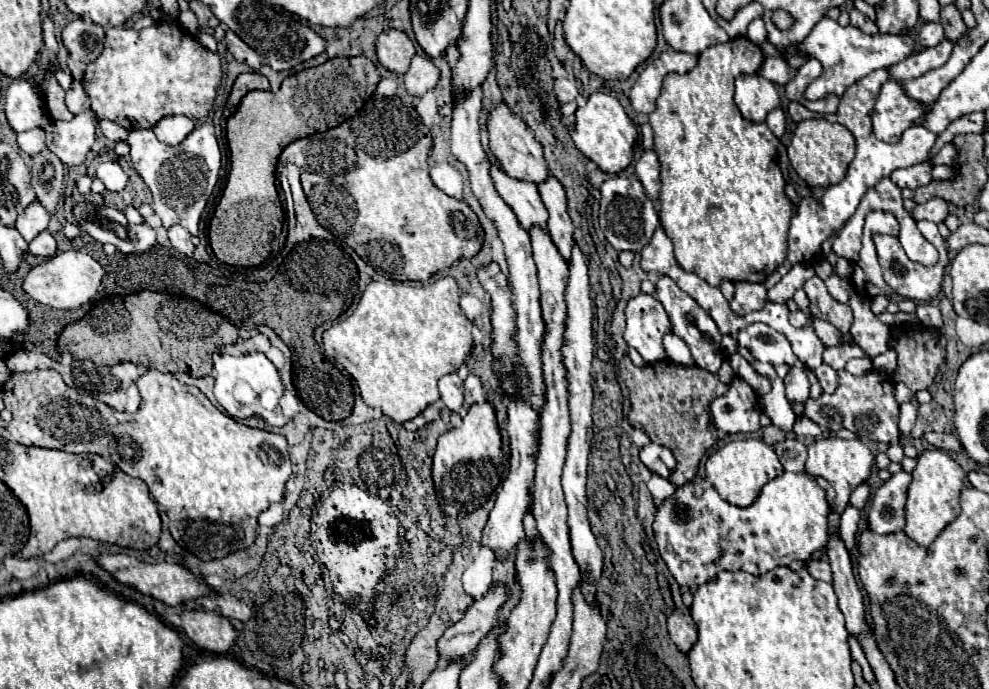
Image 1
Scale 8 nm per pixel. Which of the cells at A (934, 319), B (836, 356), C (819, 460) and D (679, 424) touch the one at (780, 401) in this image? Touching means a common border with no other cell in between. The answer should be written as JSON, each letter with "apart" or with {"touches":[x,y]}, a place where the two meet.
{"A":"apart","B":"apart","C":"apart","D":"apart"}

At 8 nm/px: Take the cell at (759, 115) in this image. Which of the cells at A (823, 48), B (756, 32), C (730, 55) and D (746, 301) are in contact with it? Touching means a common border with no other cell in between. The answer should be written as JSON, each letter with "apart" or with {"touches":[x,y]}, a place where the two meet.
{"A":"apart","B":"apart","C":{"touches":[735,101]},"D":"apart"}

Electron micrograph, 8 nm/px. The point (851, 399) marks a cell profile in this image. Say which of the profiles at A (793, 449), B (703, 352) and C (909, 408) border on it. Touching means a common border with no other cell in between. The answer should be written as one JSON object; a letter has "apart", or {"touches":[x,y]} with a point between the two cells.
{"A":"apart","B":"apart","C":{"touches":[897,422]}}

